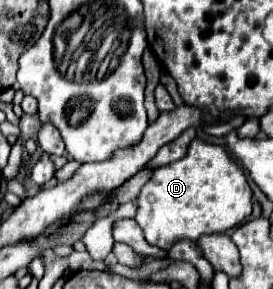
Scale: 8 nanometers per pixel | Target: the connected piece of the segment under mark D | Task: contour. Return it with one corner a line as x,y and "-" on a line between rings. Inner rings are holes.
195,138
189,146
187,156
155,170
153,178
139,192
137,206
139,208
137,208
135,220
143,228
147,242
169,250
179,240
197,240
203,234
227,232
227,230
243,224
247,220
247,216
251,214
253,192
243,174
243,168
221,146
207,144
199,138

